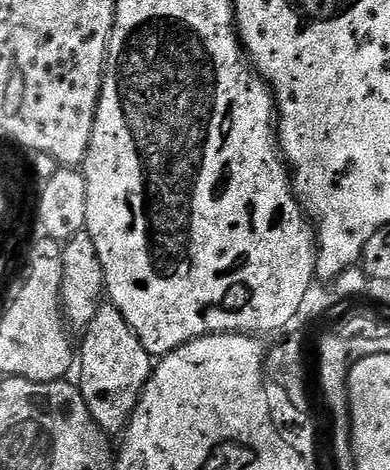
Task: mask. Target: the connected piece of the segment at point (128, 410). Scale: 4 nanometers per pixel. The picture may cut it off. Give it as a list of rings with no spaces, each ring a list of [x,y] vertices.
[[[109,301],[99,304],[96,315],[82,336],[82,345],[78,347],[78,389],[84,395],[94,422],[107,434],[119,434],[125,430],[138,405],[139,395],[153,372],[153,360],[150,353],[144,351],[143,344],[128,327],[119,309]]]

